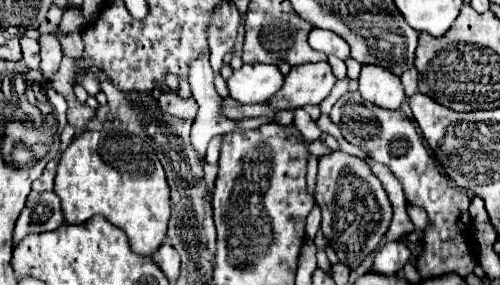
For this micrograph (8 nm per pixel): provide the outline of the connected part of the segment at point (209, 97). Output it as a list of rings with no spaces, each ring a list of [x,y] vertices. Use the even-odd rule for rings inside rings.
[[[201,55],[195,63],[191,63],[191,75],[189,75],[189,85],[191,85],[191,91],[193,91],[193,99],[197,101],[199,105],[199,113],[193,121],[193,127],[191,127],[191,145],[195,147],[195,151],[199,155],[205,155],[207,151],[207,145],[209,141],[215,137],[215,135],[221,135],[221,133],[227,133],[231,129],[235,129],[235,125],[239,127],[259,127],[263,123],[269,123],[273,119],[269,117],[257,117],[257,119],[247,119],[247,121],[233,121],[225,115],[223,111],[223,99],[219,97],[219,93],[215,91],[213,87],[213,71],[211,71],[211,65],[209,65],[209,55]]]

